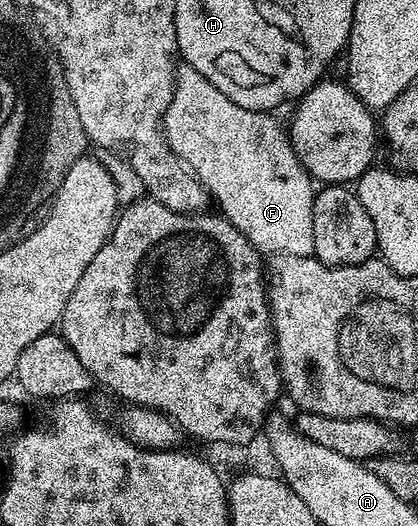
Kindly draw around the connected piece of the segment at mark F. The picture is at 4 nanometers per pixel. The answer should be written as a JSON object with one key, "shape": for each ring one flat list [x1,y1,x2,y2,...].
{"shape":[[181,63,176,70,176,89,172,95,170,106,164,115,164,135,168,137,168,144,174,150,174,154,178,154,184,159,192,173,204,183,204,188,209,197,214,201,214,204,221,208,217,209,222,213,224,219,230,221,256,247,257,252,278,256,285,256,286,254,311,256,314,250,314,214,312,213,314,210,314,202,312,201,314,181,302,166,300,159,294,154,294,146,285,125,283,128,274,117,275,115,272,112,246,110,242,106,238,106,238,102,230,102,230,98,226,98,226,94,222,94,222,90,218,90,218,86,214,86,209,80,202,78,202,74,198,74,198,70,194,70,189,64]]}

